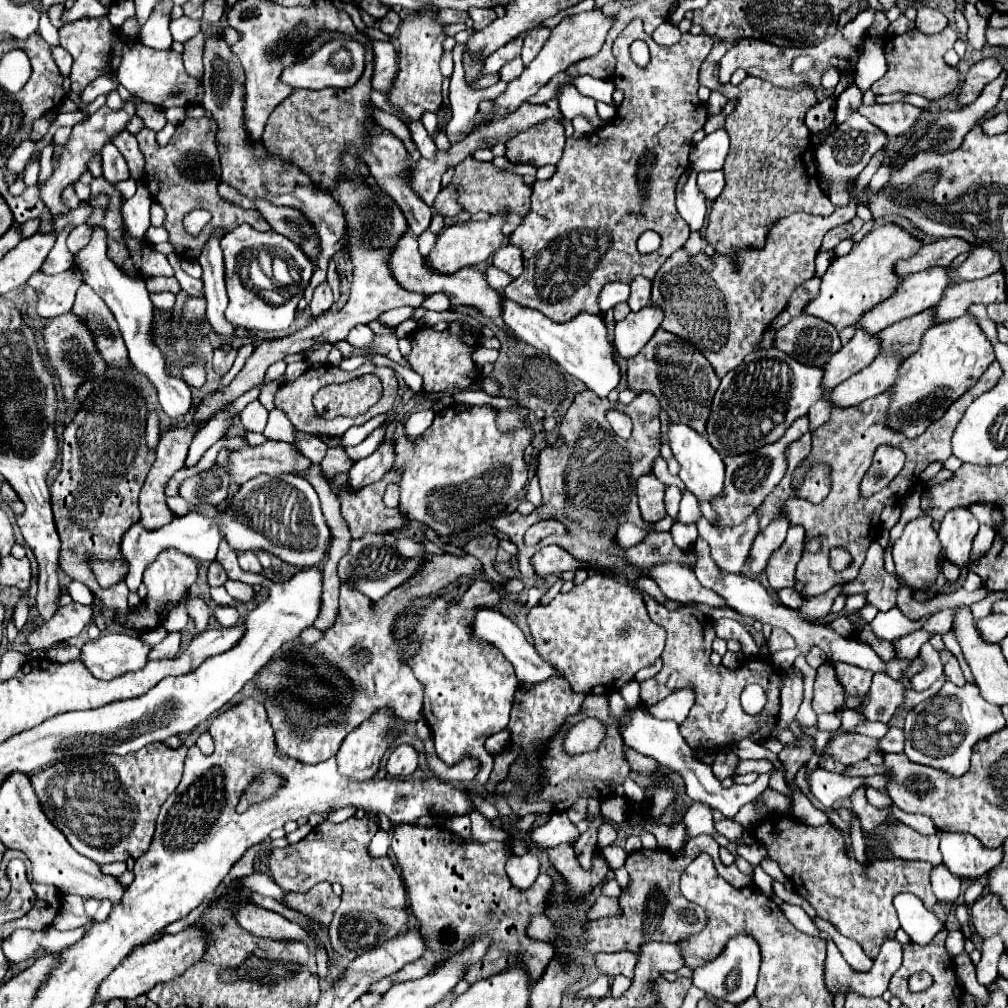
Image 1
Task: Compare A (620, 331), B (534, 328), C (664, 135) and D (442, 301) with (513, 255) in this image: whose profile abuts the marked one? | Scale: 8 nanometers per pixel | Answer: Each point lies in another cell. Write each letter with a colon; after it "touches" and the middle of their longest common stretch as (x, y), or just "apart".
A: apart
B: apart
C: touches (520, 257)
D: apart

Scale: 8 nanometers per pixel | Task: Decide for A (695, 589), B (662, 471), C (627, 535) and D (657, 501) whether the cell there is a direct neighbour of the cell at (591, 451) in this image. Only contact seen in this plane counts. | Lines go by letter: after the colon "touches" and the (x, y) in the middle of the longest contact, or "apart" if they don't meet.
A: touches (668, 562)
B: touches (653, 463)
C: touches (636, 527)
D: touches (638, 499)

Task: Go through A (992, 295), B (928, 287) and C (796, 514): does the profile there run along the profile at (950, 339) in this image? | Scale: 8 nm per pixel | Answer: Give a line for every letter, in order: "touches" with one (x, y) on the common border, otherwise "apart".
A: touches (952, 318)
B: apart
C: touches (926, 428)

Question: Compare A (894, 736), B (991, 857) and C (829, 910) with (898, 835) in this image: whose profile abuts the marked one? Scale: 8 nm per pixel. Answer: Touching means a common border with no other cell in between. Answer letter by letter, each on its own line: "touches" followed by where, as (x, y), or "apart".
A: apart
B: touches (939, 848)
C: touches (914, 860)

